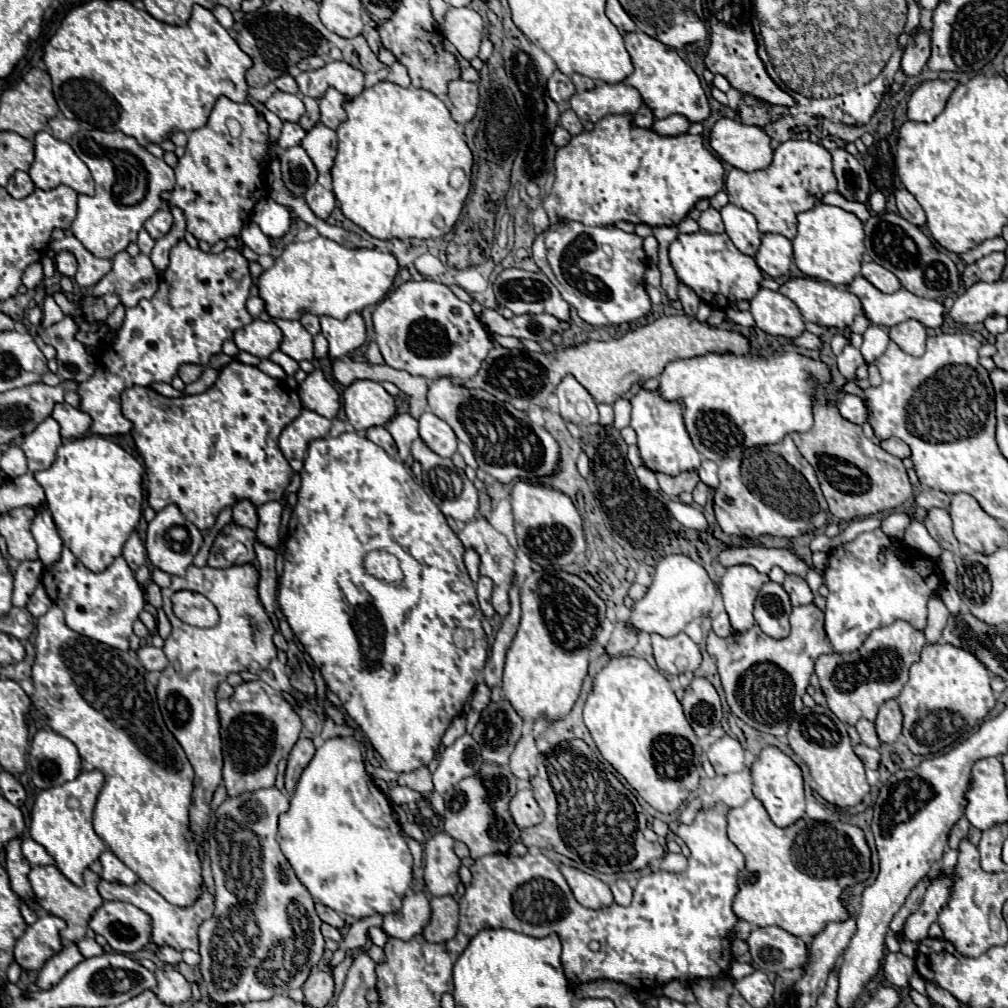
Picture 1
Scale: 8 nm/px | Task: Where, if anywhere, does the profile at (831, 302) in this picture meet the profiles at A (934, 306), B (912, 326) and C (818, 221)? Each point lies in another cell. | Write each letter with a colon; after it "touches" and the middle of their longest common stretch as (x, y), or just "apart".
A: touches (856, 296)
B: apart
C: touches (821, 280)

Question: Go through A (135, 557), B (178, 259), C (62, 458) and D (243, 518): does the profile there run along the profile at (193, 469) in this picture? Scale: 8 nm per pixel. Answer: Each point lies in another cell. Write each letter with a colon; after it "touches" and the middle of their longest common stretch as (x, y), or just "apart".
A: apart
B: touches (120, 403)
C: touches (144, 491)
D: touches (248, 500)

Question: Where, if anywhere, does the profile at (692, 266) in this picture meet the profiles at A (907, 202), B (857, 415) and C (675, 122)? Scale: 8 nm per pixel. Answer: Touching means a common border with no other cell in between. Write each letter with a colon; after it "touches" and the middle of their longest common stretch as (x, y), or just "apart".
A: apart
B: apart
C: apart

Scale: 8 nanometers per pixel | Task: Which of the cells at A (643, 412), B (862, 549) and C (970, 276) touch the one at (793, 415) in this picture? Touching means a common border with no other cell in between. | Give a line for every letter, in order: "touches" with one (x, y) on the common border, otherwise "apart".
A: touches (682, 420)
B: apart
C: apart

